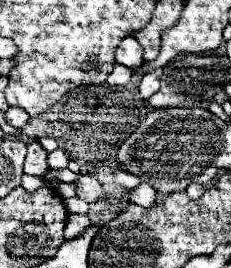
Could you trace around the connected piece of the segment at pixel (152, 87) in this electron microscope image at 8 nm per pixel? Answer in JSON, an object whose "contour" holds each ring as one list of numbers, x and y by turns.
{"contour":[[155,69,151,73,145,73,143,79,139,81,139,93,143,99,151,97,157,89,159,89,159,81,161,81,161,69]]}

